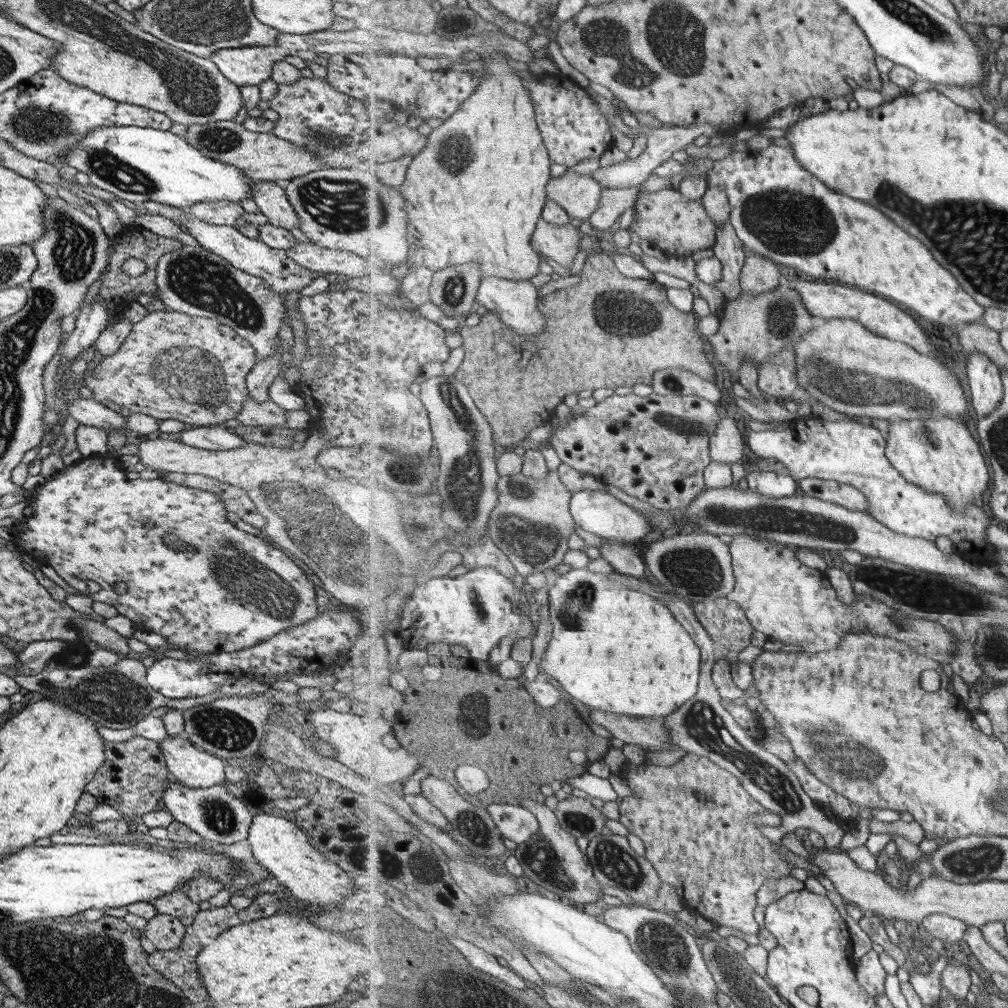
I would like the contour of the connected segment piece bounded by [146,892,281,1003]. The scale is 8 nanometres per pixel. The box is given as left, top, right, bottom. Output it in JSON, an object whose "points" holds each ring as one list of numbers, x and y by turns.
{"points":[[273,892,273,894,259,894,259,896,255,896,253,902,245,910,237,910,229,903,219,908,211,906,206,910,199,909,193,917,192,923,184,927,184,935,181,942,175,948,166,951,148,949,147,964,153,970,160,972,169,982,172,982,173,986,179,988,190,1003,203,1002,203,1000,208,1002,208,994,205,992,205,988,203,988,200,972,196,965,196,956,200,953,200,950,209,942,212,942,218,934,231,928,231,926,254,921,256,918,265,918,265,916,273,914,273,912,277,912,279,908,281,908,279,896]]}

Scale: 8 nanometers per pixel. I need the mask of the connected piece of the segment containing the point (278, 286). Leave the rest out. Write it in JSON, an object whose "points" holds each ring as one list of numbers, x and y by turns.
{"points":[[145,201,142,203,142,211,149,215,164,216,166,219,169,219,169,221,179,220,179,222,183,223,183,226,189,231,191,237,193,237,201,247,205,247,210,252,213,252,213,254,217,254,217,256,223,258,227,263,242,270,241,272,261,278,261,280,263,280,263,282,265,282,265,284,267,284,279,298,282,298,282,303,284,301,283,296,287,293,299,292,303,286,309,284,313,278,320,275,293,263,283,250,268,248,258,239,249,239,242,236,237,232,235,226,227,227,224,225,217,226,207,224,207,222,197,220,195,215,189,214,190,212,185,214,179,207,172,207,153,201]]}

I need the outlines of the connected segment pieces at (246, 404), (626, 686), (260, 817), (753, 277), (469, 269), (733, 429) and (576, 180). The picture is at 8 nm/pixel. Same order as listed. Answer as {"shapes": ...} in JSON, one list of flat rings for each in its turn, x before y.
{"shapes":[[[247,394,235,419,243,426,281,427,284,426,285,411,271,399,258,403]],[[571,569,555,579,549,586,549,607,553,633,548,648,543,653,541,668,545,670,545,676,555,682,561,690,583,703,589,711,603,710,603,712,611,712,611,714,625,714,631,718,667,718,698,694,701,660,703,660,701,648,695,644,691,634,681,626,681,622,677,622,677,618,671,614,671,610,665,606,663,600,649,596,645,592,633,590,627,584,611,584,607,571,597,574,591,570]],[[255,811,252,816,246,840,253,858,299,900,311,906,331,906,343,900,353,888,355,880,333,862,325,860,315,848,309,845,305,834,291,821,290,816]],[[752,252,746,256,741,279,742,290,751,296,769,294,783,283,777,263]],[[479,262,453,265,434,273,431,284,431,302,439,306,447,317,457,318,467,314,482,282]],[[723,414,722,418,716,424,715,434,710,438,710,456,711,461,722,462,727,464,735,464,740,462,741,458,745,458,745,440,747,439,746,433,741,432,737,426,735,418,727,417]],[[567,171,560,177,553,177,548,184,547,194,548,200,558,202,572,219,588,221,593,212,597,212,599,204,601,204,601,192,604,186,591,174,578,175]]]}

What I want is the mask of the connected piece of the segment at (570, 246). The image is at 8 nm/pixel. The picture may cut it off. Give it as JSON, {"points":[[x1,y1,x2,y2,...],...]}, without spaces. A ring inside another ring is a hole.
{"points":[[541,216,532,244,543,259,551,259,563,267,575,270,581,239,580,231,573,224,555,226]]}

